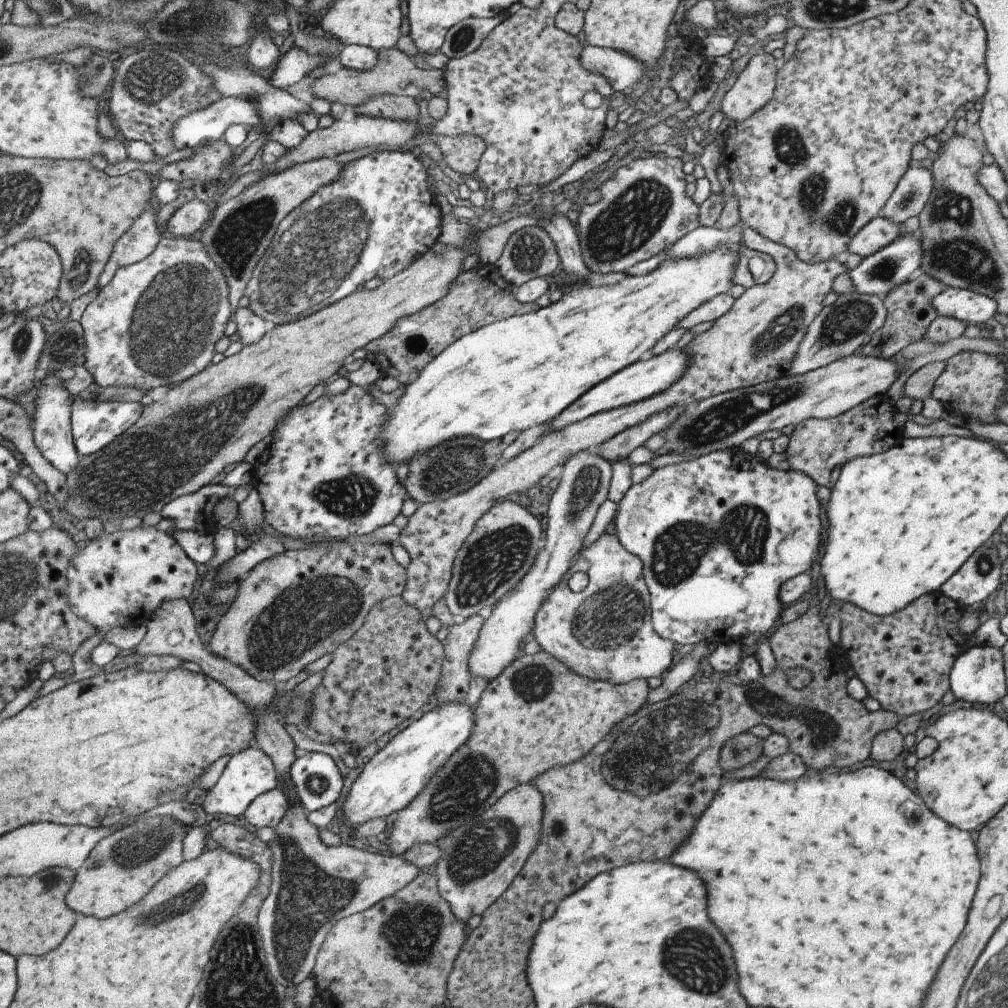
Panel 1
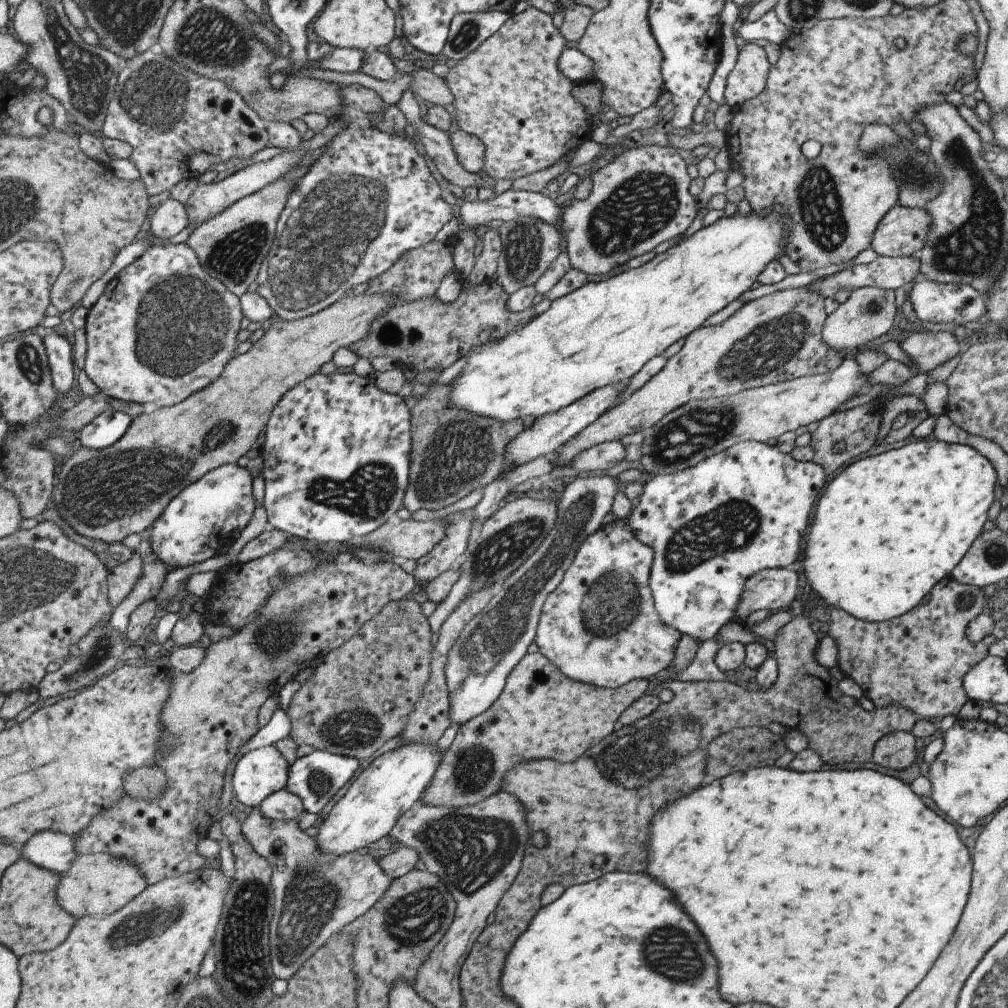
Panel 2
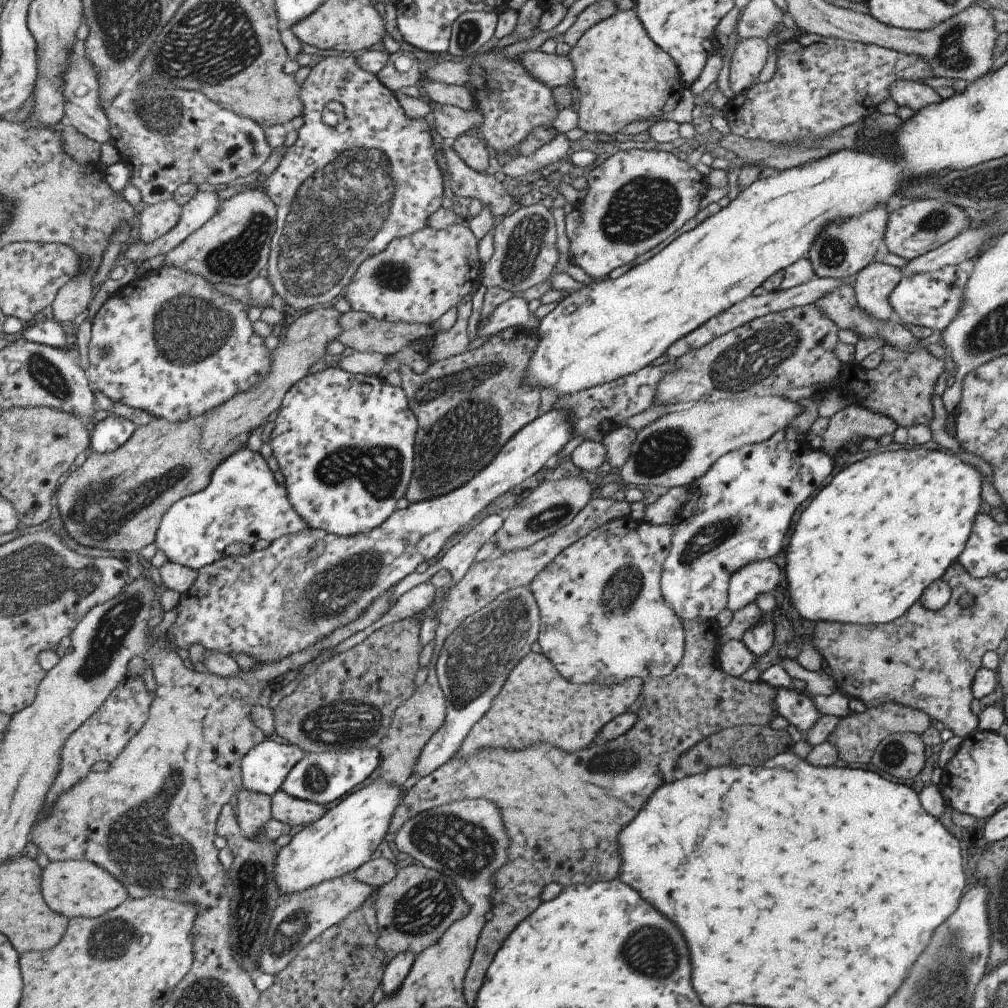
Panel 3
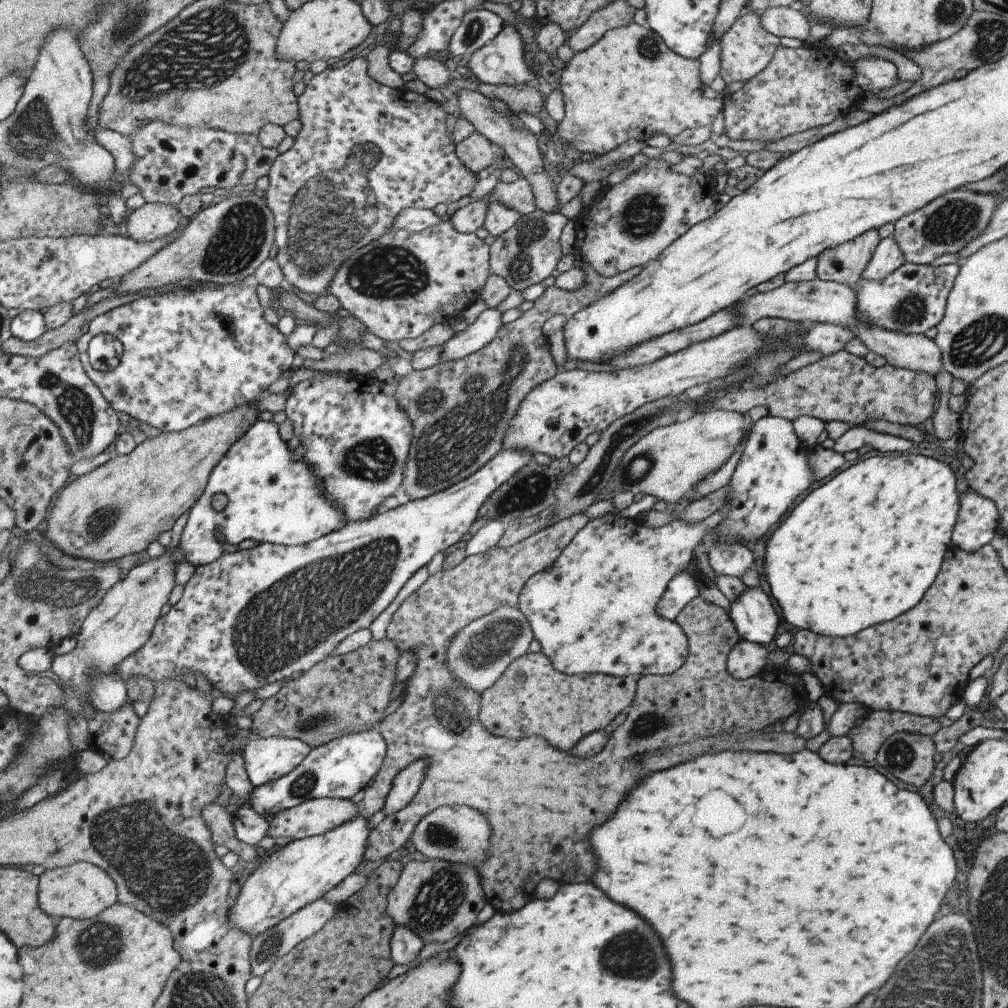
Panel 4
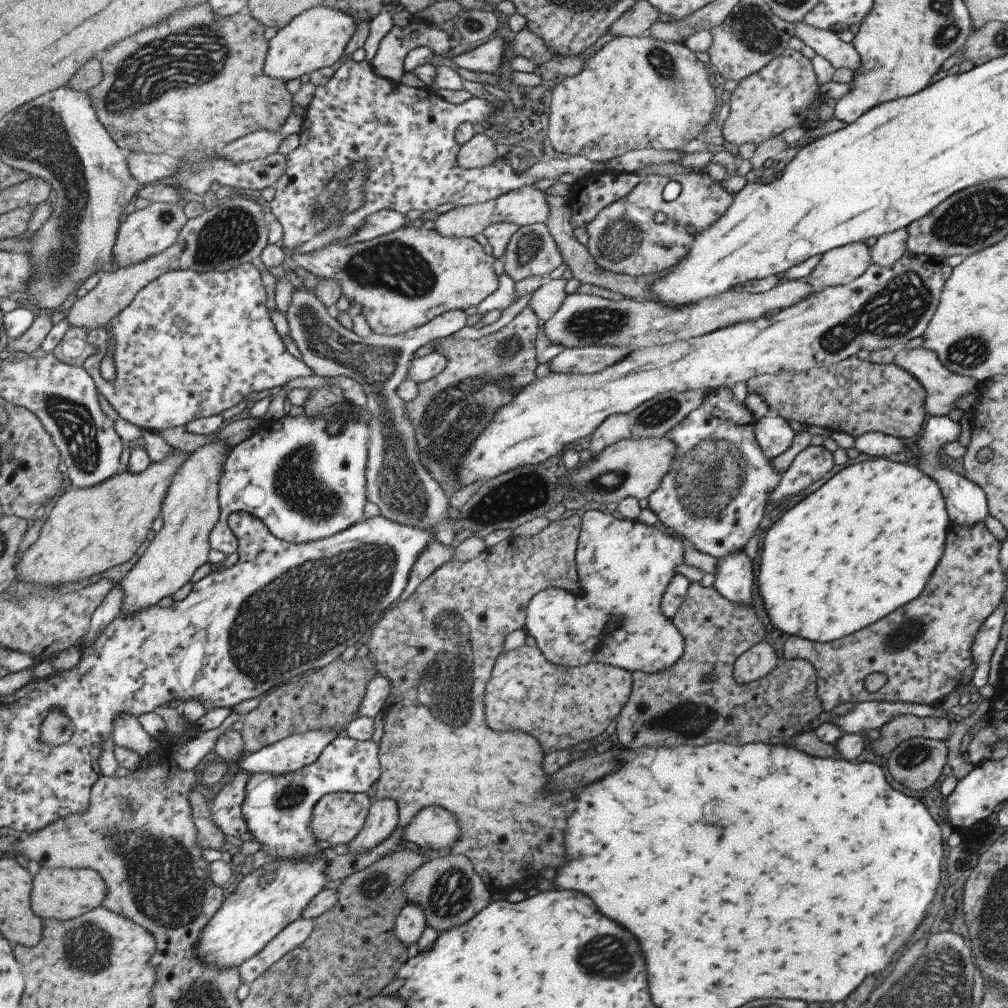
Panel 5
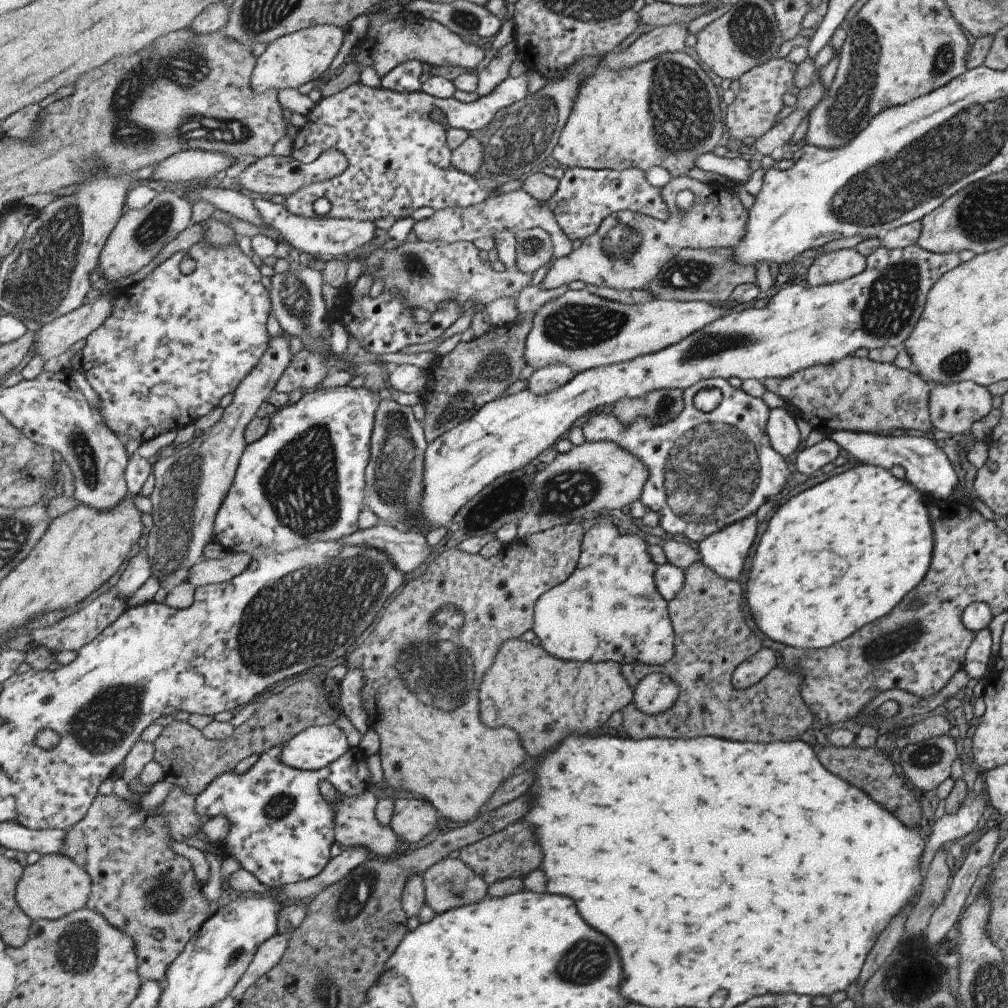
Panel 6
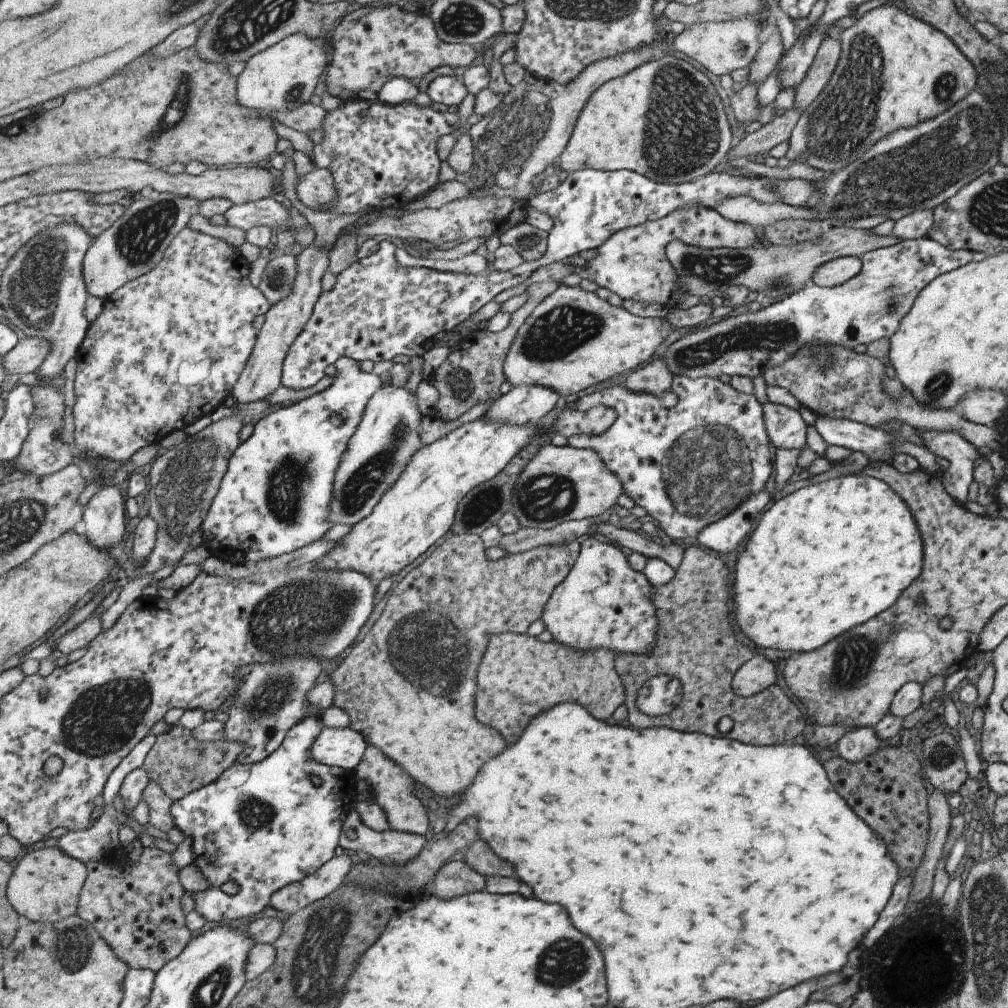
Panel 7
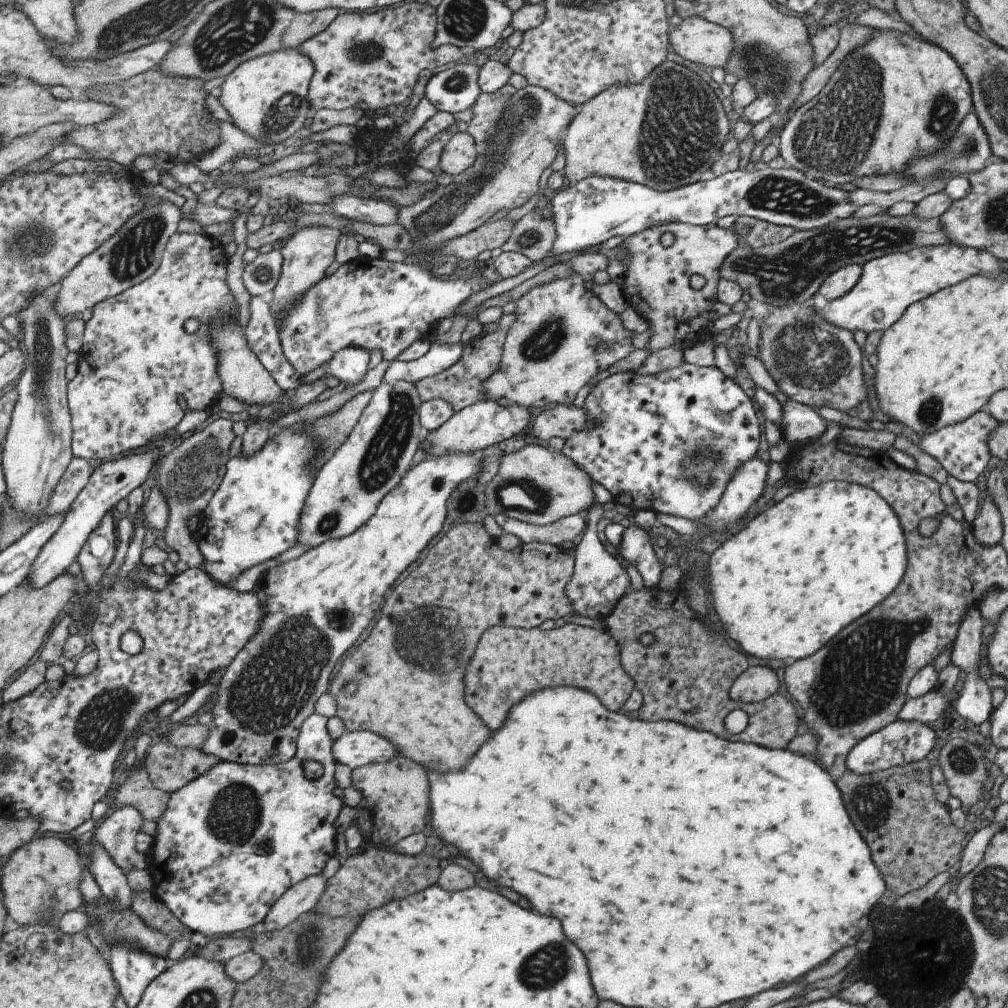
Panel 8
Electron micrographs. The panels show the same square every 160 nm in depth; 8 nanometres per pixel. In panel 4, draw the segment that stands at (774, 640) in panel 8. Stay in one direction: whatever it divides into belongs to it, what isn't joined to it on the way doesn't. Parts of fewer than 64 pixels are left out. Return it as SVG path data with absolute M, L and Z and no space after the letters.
M903 453L895 454L895 456L873 456L835 473L830 480L811 490L769 535L762 560L763 574L765 574L773 600L781 608L781 616L787 624L795 626L798 630L809 631L822 637L843 638L859 632L860 629L873 626L875 623L887 622L904 613L921 600L924 592L937 576L945 551L952 544L950 536L957 511L958 492L955 489L953 473L946 465L931 457Z

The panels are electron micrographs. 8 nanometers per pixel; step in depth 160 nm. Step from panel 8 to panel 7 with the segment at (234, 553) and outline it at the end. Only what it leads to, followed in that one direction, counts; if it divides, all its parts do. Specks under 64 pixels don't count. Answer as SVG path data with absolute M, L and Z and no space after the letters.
M347 356L337 358L334 367L334 380L324 391L266 414L255 424L253 436L246 443L242 442L230 458L226 478L201 526L206 537L224 540L227 554L233 556L231 550L236 550L249 561L262 561L321 541L331 528L328 508L334 499L335 471L342 452L349 447L349 440L362 420L370 396L383 384L405 386L410 374L408 366L401 363L394 364L381 376L364 373L359 369L358 361Z

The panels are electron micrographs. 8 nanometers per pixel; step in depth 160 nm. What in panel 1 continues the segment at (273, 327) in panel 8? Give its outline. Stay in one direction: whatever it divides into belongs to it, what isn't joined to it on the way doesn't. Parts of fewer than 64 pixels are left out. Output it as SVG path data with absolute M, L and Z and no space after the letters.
M162 238L158 247L152 255L149 255L141 262L121 267L111 279L111 282L99 290L95 299L90 302L84 312L80 321L84 328L84 340L86 341L84 366L86 370L92 375L95 382L101 387L135 387L142 391L149 391L156 395L159 389L169 386L169 384L180 385L185 383L187 379L191 379L195 375L199 375L211 366L217 342L225 336L225 328L227 322L233 318L233 310L229 302L229 284L223 271L211 260L209 252L205 248L203 241L190 240L187 238Z

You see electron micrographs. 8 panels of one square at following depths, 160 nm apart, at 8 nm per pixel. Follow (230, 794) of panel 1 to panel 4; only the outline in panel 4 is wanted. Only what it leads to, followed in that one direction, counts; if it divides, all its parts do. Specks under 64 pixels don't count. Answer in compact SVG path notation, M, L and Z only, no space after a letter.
M289 737L243 738L243 744L246 769L255 787L287 776L314 749L307 741Z

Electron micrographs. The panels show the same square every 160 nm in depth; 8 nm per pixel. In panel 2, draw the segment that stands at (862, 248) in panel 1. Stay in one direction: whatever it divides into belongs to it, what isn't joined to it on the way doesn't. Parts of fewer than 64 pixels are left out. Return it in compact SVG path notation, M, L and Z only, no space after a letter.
M895 204L883 215L879 224L877 224L868 248L872 248L878 256L913 256L926 243L931 223L932 218L927 211L917 207L904 207L901 204Z

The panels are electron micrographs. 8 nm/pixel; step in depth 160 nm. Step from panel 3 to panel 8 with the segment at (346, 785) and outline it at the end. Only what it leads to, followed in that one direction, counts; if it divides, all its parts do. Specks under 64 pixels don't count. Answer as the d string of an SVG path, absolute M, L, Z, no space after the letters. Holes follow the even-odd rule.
M315 713L303 724L302 734L300 735L300 740L298 741L298 754L295 755L291 760L288 760L285 764L262 764L252 766L241 766L241 764L237 764L237 762L220 762L215 765L215 768L210 768L206 773L199 775L198 779L192 780L190 783L187 783L185 786L183 786L183 788L180 788L178 791L170 793L170 801L167 810L164 812L164 815L161 816L161 818L157 822L157 833L154 838L152 852L150 852L150 862L152 863L152 865L149 867L149 872L153 877L153 890L157 898L161 899L167 905L167 908L181 922L185 923L192 931L199 932L207 936L222 937L223 935L231 935L237 934L237 932L243 932L245 928L251 928L251 926L255 926L255 924L259 924L259 922L265 922L270 910L275 906L275 903L277 903L278 900L286 894L287 891L290 891L293 887L298 887L298 885L300 883L303 883L307 878L321 875L323 870L325 870L325 866L327 866L327 862L329 862L331 858L337 857L337 854L335 853L335 850L337 848L337 844L335 843L335 824L337 822L338 816L341 814L342 809L341 800L339 800L339 798L335 798L336 761L333 755L334 742L331 740L329 732L327 732L327 720L329 720L327 716L322 716L318 713ZM309 761L315 761L317 763L320 763L324 768L323 775L317 780L309 780L307 776L303 775L303 763Z

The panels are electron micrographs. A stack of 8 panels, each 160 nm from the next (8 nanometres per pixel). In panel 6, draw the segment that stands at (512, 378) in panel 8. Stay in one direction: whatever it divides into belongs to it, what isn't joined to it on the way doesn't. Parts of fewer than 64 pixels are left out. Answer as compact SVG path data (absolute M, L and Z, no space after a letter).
M568 289L566 292L561 293L559 296L548 300L545 304L541 305L538 312L533 314L532 325L527 333L527 336L524 340L524 349L523 349L523 360L524 364L527 366L531 366L531 368L540 369L549 365L565 365L571 368L571 370L577 374L582 373L583 371L594 369L597 367L617 364L617 363L625 363L634 359L636 356L645 356L662 348L668 347L669 345L675 344L679 342L681 339L685 339L686 336L689 336L692 332L696 330L700 330L703 328L708 322L715 320L717 317L721 316L723 310L732 307L733 305L727 305L725 308L715 308L712 305L713 303L704 303L703 301L664 301L661 299L653 299L649 302L640 304L640 305L628 305L623 303L618 303L617 301L610 301L604 298L600 298L599 295L594 295L585 290L570 290Z

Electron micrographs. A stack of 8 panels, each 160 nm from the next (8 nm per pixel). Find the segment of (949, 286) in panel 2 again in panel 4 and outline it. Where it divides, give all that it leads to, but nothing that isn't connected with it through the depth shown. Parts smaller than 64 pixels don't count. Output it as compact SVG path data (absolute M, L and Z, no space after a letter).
M903 262L899 268L878 281L859 278L851 286L855 295L854 319L887 331L921 335L936 326L942 317L946 298L959 267L956 265L914 265Z

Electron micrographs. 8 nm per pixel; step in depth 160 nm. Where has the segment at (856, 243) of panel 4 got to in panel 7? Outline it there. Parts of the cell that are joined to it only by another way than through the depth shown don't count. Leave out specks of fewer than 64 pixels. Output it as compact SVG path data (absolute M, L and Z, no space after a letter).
M839 257L822 264L811 278L811 283L819 288L838 287L853 278L862 268L862 261L857 257Z

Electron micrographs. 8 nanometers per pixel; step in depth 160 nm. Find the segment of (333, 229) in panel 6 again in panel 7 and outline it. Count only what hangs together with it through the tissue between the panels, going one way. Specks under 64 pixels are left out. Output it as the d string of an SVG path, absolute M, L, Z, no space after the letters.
M269 197L268 199L235 205L225 214L225 220L229 224L233 224L235 228L240 228L245 232L254 226L268 226L276 230L279 224L282 225L283 222L286 222L286 229L292 232L292 224L289 220L289 214L285 212L284 204Z

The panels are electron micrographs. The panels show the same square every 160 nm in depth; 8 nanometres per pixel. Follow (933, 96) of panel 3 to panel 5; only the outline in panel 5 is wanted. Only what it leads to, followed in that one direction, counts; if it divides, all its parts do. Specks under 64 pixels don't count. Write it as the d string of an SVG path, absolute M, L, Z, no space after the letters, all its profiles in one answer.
M793 23L794 36L813 49L815 54L829 61L833 68L855 70L859 66L859 55L851 43L843 42L835 33L823 29L814 29L803 24Z

